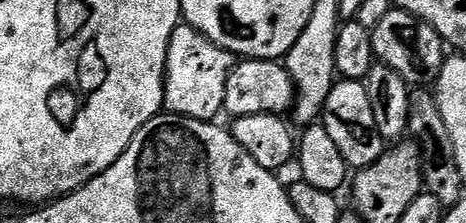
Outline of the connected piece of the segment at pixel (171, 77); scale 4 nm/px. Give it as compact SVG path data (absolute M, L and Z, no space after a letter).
M182 23L175 27L175 31L171 35L171 43L167 47L167 63L165 64L165 104L163 106L165 113L174 113L177 117L190 117L191 119L199 119L200 121L216 122L217 116L222 116L225 107L225 95L227 93L227 79L229 73L235 64L234 54L227 52L223 47L219 47L211 39L207 39L197 29L192 29L189 24Z

